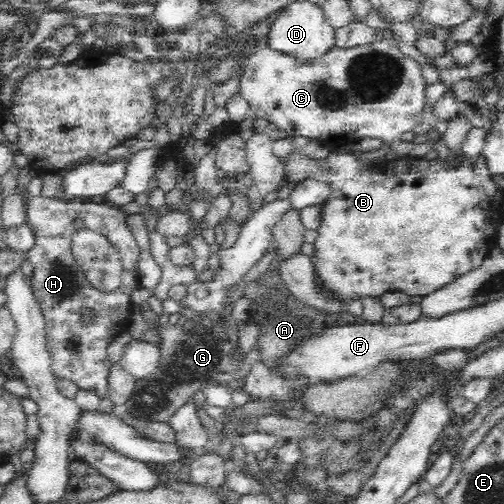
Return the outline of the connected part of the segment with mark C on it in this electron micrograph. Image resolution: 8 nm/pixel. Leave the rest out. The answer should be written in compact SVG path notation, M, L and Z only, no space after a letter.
M388 40L354 48L332 46L328 54L316 58L310 64L272 50L264 43L245 59L240 72L239 93L249 104L250 115L269 120L288 134L318 140L344 136L348 140L376 138L391 143L400 140L404 132L412 131L424 120L425 87L421 64L404 55Z

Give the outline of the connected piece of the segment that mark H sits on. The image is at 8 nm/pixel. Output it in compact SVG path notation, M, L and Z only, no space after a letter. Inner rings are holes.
M38 193L34 196L28 195L26 198L28 210L26 210L26 223L34 227L34 235L36 235L36 244L26 252L28 262L32 264L33 272L30 279L32 294L42 311L45 327L43 328L44 341L46 341L46 353L50 355L50 373L54 377L54 381L71 380L81 390L90 390L101 399L107 396L107 387L109 384L109 375L113 363L107 355L107 347L118 335L127 330L130 314L133 304L130 296L140 284L138 280L138 261L140 260L140 247L136 243L126 218L128 210L110 206L106 202L94 203L90 201L82 201L80 199L65 200L57 197L44 197ZM80 229L90 229L98 231L106 236L110 243L116 247L122 261L121 284L114 292L98 292L94 290L90 284L86 282L83 274L80 272L78 265L72 258L70 250L70 237ZM82 307L88 307L94 310L94 322L84 326L79 322L79 310Z

